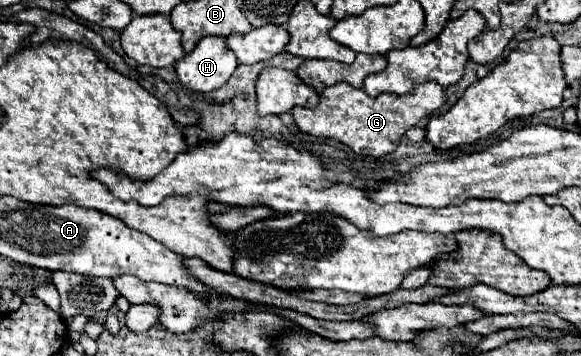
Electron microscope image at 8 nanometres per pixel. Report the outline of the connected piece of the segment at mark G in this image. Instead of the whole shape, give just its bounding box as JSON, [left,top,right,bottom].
[293,81,445,157]

